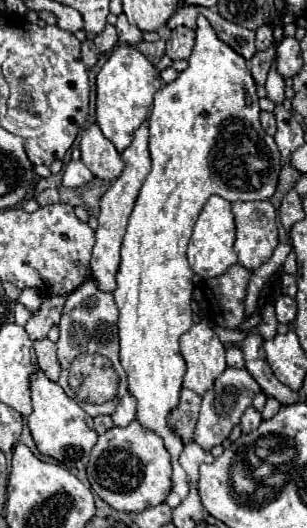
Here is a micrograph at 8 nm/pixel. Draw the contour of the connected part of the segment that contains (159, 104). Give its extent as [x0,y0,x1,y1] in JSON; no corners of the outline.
[114,16,280,508]

